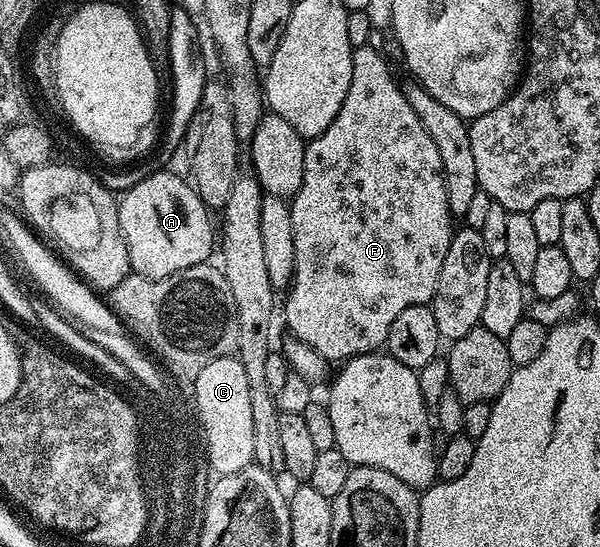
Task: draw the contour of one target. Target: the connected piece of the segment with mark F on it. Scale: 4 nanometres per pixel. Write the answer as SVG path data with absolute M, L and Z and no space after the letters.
M370 44L354 47L352 84L348 84L348 96L344 96L344 104L340 104L340 112L336 112L336 120L332 120L332 124L328 124L328 128L324 128L320 136L306 142L304 184L300 184L300 192L296 192L290 202L292 244L296 246L296 258L292 285L288 290L290 295L286 298L286 326L293 337L314 348L330 364L334 362L341 364L347 358L381 351L385 347L392 320L396 320L396 316L400 316L404 308L433 303L436 284L440 280L440 268L444 268L444 256L448 256L448 244L452 233L452 219L444 188L440 152L436 152L436 144L432 144L432 136L424 132L424 124L420 124L420 116L412 112L412 104L408 104L405 89L400 82L398 86L397 80L390 75L385 60L372 47L373 45Z

